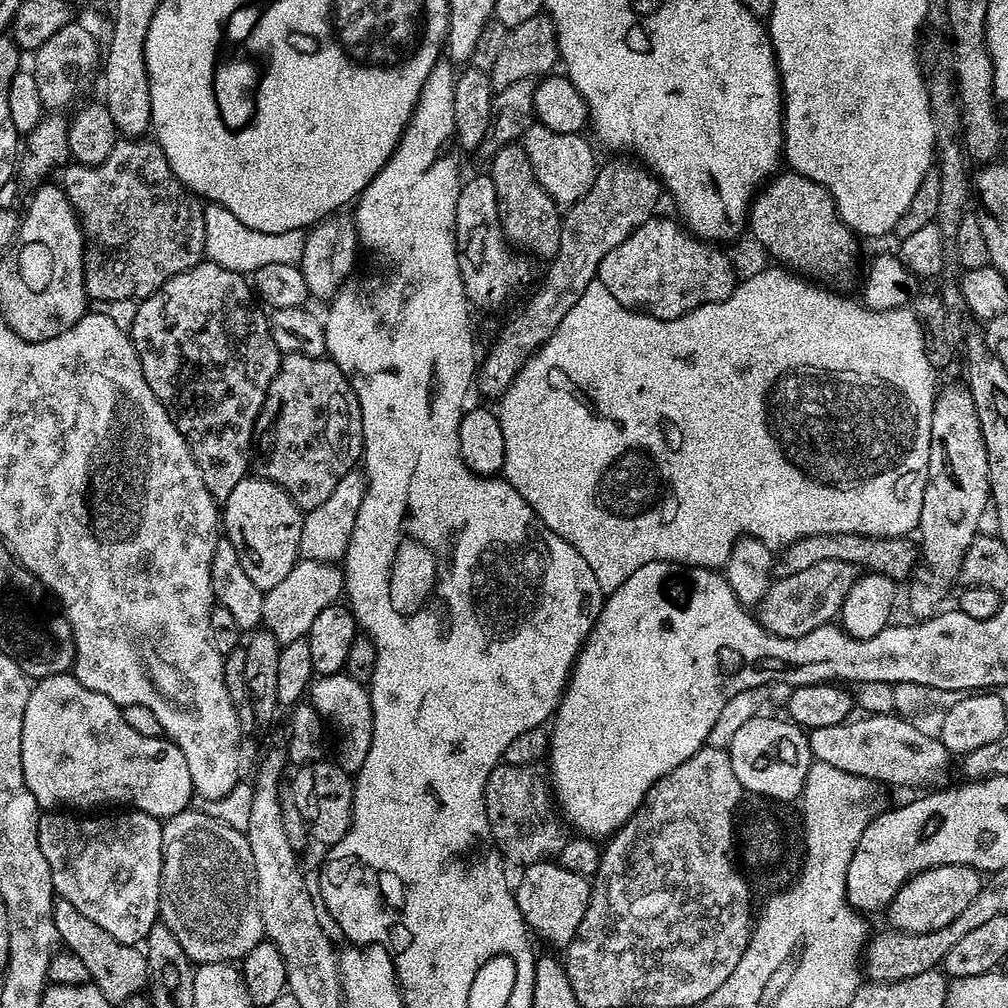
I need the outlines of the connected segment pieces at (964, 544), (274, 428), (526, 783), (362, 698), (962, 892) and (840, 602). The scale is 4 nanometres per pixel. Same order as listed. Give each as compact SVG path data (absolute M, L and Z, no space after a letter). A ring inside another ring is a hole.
M963 383L948 384L936 394L936 405L930 422L930 454L928 455L928 477L924 487L922 514L918 525L918 547L922 562L915 569L908 588L908 608L917 621L927 620L941 611L944 599L956 579L961 579L965 567L967 548L981 531L980 519L984 511L989 511L990 493L988 491L988 459L986 442L982 438L982 426L978 422L978 410L974 407L974 398Z
M281 355L280 369L274 382L270 382L258 424L260 429L254 444L255 475L282 486L301 510L322 506L322 502L330 498L334 486L361 463L364 455L362 410L358 406L356 391L350 386L346 374L342 374L330 358Z
M499 763L495 770L488 775L484 797L486 798L486 818L490 822L490 832L496 848L509 865L539 864L555 857L562 850L565 840L569 839L570 832L558 811L554 799L551 783L535 767L519 768L513 764Z
M336 672L333 676L316 676L310 685L310 703L320 715L340 735L340 745L336 748L335 763L349 774L355 774L366 762L366 753L370 751L374 718L372 717L372 698L365 685L354 682L344 672Z
M947 864L931 868L925 872L920 872L912 877L907 884L903 884L898 890L898 894L892 899L891 904L886 909L886 917L893 929L897 932L933 932L942 930L974 898L980 893L982 887L981 873L974 868L967 868L961 864Z
M846 561L817 562L806 570L789 576L780 576L768 589L758 608L760 625L767 632L782 638L794 638L810 634L823 624L837 619L846 602L846 594L856 585L858 568Z

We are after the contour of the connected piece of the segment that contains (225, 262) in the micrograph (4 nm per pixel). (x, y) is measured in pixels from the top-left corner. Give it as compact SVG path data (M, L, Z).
M204 204L204 221L206 222L206 246L204 254L209 264L217 264L226 270L241 274L251 274L262 266L271 266L274 262L299 264L304 249L303 231L283 232L282 234L262 234L262 230L250 230L246 222L238 222L226 206Z

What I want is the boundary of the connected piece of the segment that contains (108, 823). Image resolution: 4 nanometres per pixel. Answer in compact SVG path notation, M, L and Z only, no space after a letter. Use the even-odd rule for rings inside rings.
M120 810L117 813L117 816L100 816L104 814L45 811L38 822L38 846L42 846L42 858L46 858L46 866L50 866L53 893L70 902L79 913L90 918L90 922L102 926L110 938L136 946L146 940L150 928L158 921L164 826L157 817L145 812Z

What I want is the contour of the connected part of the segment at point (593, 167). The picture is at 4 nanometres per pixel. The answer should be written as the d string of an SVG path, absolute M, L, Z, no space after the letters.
M538 122L532 123L522 137L522 143L526 150L526 158L530 158L530 166L534 166L534 174L557 204L559 200L573 200L575 204L590 190L598 171L598 159L592 153L590 145L584 141L581 133L554 134L554 130L546 130Z

